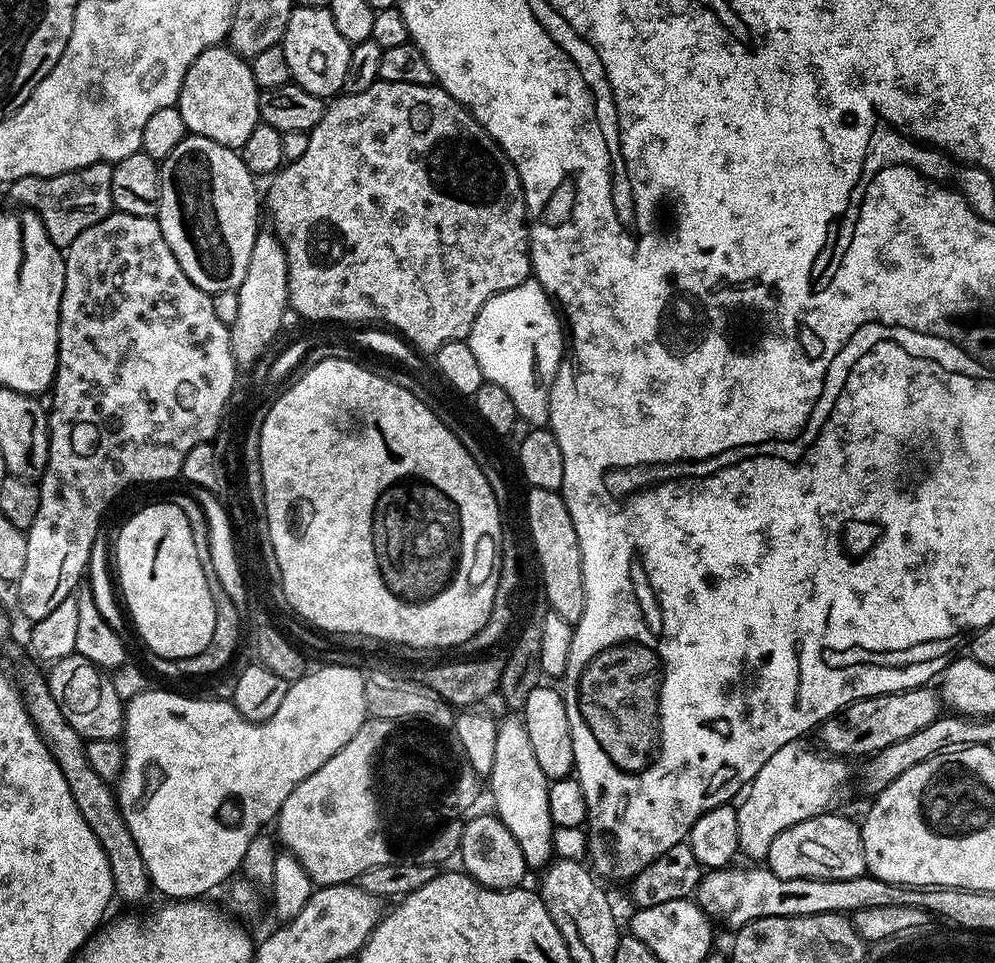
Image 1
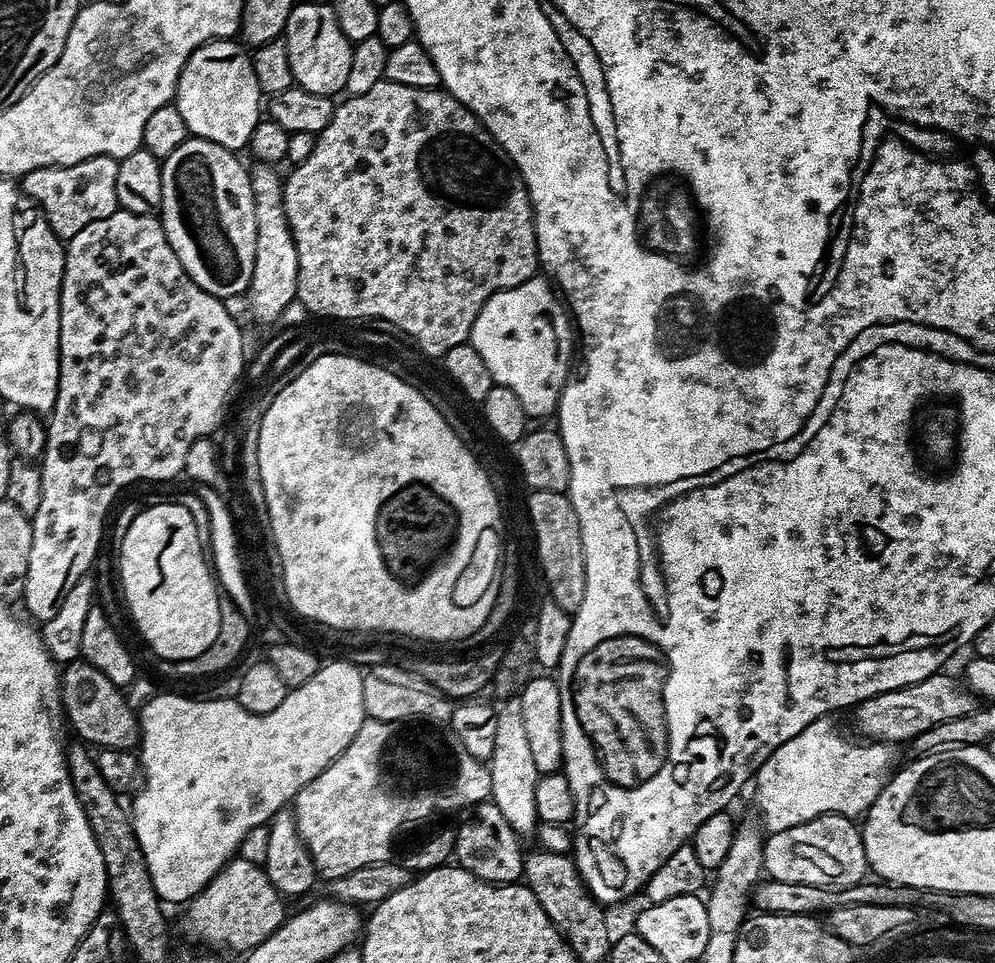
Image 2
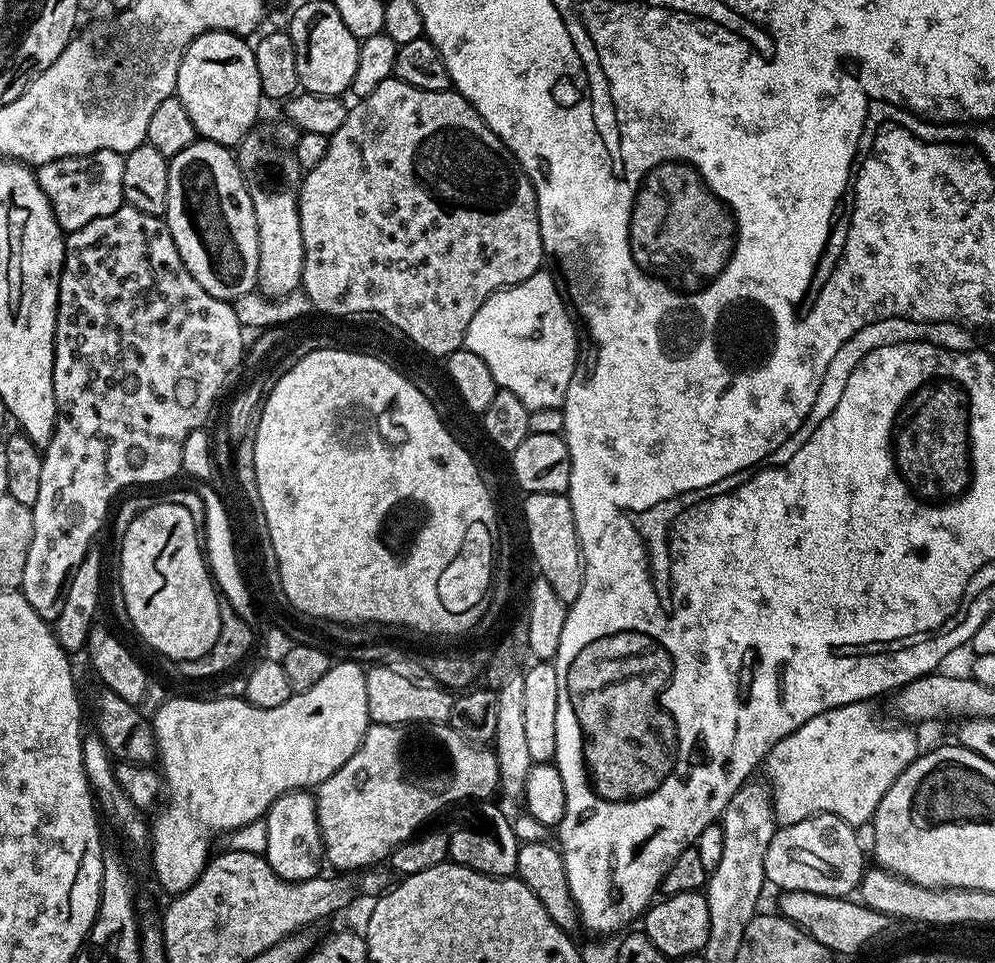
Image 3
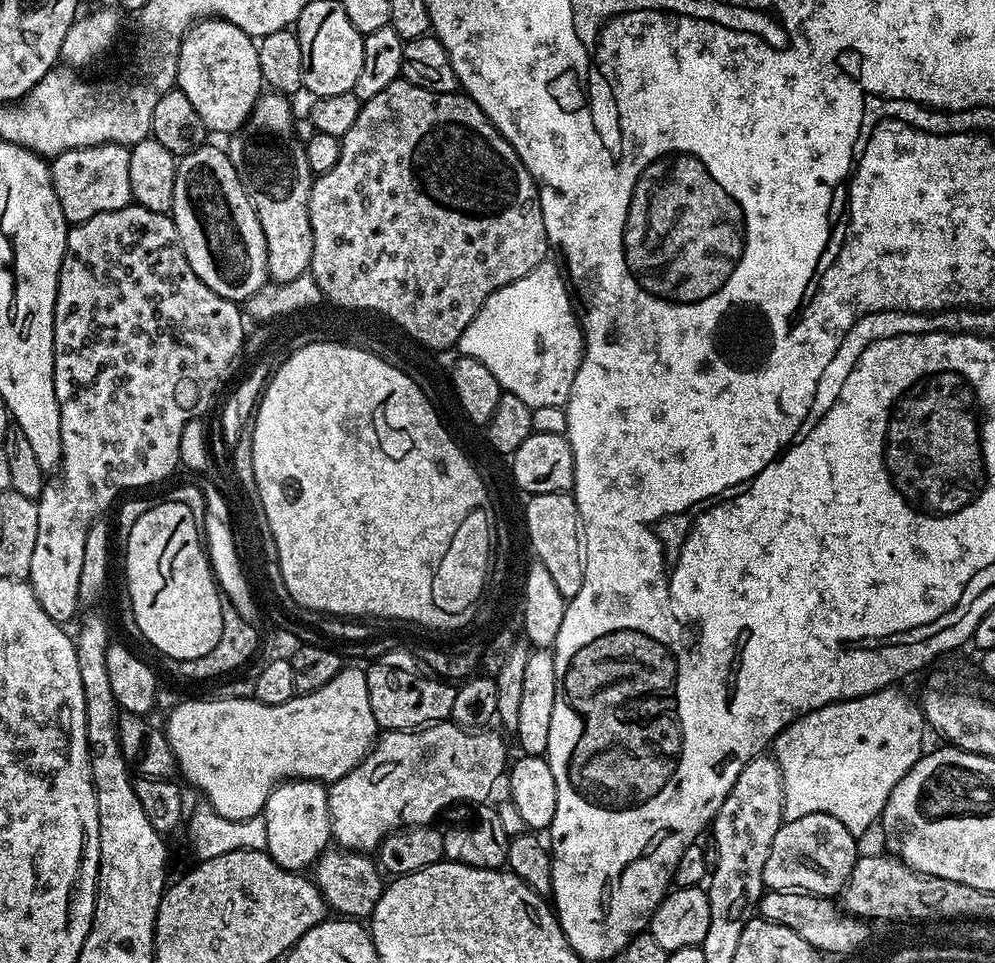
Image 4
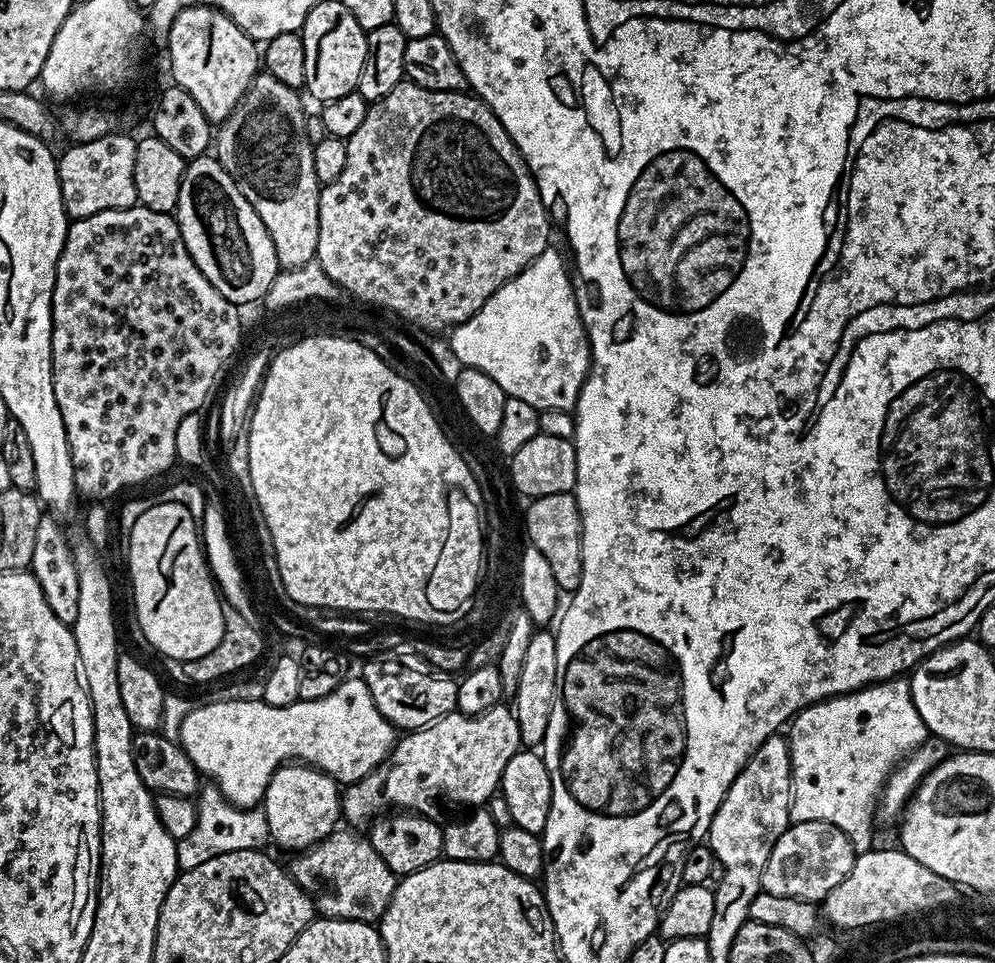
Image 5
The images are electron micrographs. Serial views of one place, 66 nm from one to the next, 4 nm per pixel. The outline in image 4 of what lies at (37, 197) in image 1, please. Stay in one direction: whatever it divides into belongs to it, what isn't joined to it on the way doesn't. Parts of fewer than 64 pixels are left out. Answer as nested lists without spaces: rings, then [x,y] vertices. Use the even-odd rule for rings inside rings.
[[[99,144],[98,146],[86,146],[66,150],[58,154],[51,161],[52,185],[54,194],[58,194],[58,202],[64,211],[64,218],[69,225],[81,224],[94,214],[102,214],[110,210],[122,210],[133,203],[132,191],[130,190],[130,154],[127,144]]]

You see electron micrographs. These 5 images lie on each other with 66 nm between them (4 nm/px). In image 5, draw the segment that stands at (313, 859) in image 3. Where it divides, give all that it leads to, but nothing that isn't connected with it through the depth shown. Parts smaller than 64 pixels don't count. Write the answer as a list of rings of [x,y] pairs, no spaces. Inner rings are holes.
[[[299,762],[283,765],[270,778],[262,801],[271,843],[276,843],[280,848],[303,850],[312,848],[319,840],[326,839],[330,833],[337,831],[339,824],[336,823],[341,823],[341,795],[342,788],[336,779],[327,776],[325,772],[319,772],[315,766]]]

